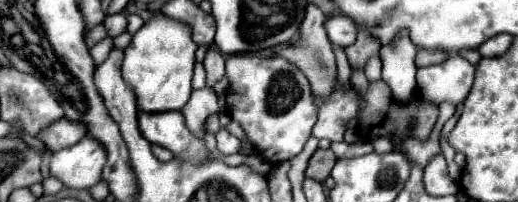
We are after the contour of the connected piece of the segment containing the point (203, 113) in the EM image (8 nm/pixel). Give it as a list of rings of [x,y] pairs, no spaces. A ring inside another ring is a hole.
[[[203,87],[193,91],[189,103],[181,109],[187,127],[197,135],[203,137],[203,121],[213,115],[215,111],[221,111],[219,97],[211,87]]]

